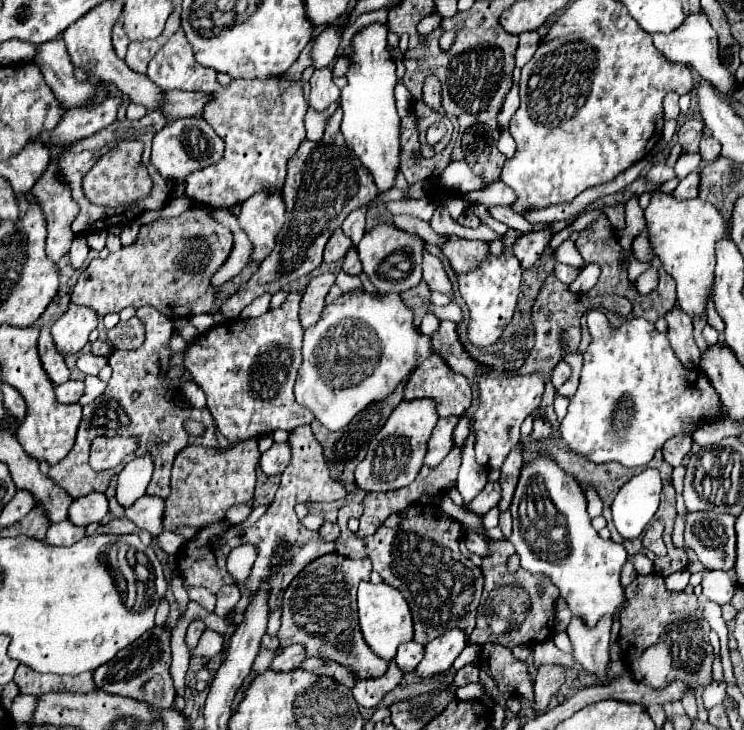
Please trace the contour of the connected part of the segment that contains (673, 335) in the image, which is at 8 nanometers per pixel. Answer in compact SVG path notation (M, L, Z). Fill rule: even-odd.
M674 306L672 310L668 310L664 314L664 320L668 324L666 338L668 338L674 354L678 356L678 360L684 366L698 366L700 350L692 336L692 318L682 308Z

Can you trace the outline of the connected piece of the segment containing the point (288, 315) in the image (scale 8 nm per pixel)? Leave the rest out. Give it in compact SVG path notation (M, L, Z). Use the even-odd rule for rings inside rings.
M288 292L288 298L282 302L282 306L268 310L260 318L250 320L226 320L226 324L216 324L210 328L210 332L200 334L186 356L186 370L194 376L196 384L204 390L208 398L208 410L212 412L218 430L228 438L228 442L246 440L250 436L264 436L274 432L276 428L282 428L286 432L292 432L296 426L310 424L314 420L312 412L300 406L294 400L294 380L296 372L302 362L300 346L302 346L302 334L304 328L298 320L298 304L300 294Z

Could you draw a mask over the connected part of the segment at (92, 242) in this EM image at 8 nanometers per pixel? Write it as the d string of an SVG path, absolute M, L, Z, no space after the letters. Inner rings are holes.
M94 230L94 232L90 232L88 234L88 246L92 248L92 250L102 250L105 247L106 242L106 230Z

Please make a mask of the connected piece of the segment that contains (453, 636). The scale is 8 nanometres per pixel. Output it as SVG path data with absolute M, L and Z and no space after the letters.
M460 628L446 630L440 638L434 638L430 644L426 644L426 654L416 668L418 676L430 678L436 672L446 672L466 644L468 640L464 630Z

